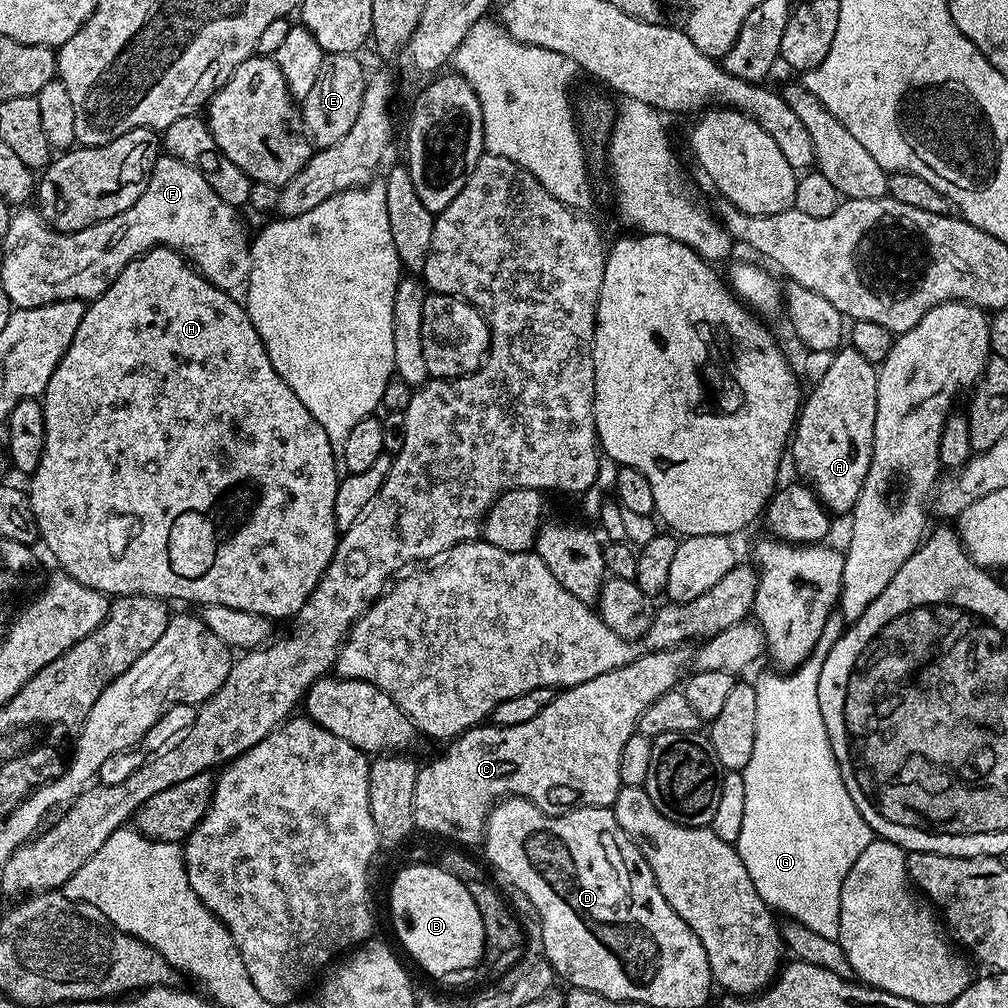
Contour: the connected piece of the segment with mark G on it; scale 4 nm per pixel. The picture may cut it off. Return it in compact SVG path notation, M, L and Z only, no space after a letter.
M813 654L799 668L785 674L780 670L764 672L754 680L758 694L758 718L754 729L754 754L750 754L750 762L744 768L746 782L746 810L742 814L742 834L738 834L738 842L734 845L737 854L742 858L742 866L746 866L746 874L750 874L750 882L754 882L754 890L781 917L796 920L802 926L822 934L822 938L839 940L838 922L840 921L840 899L842 898L842 882L846 882L846 874L850 874L850 866L858 862L858 854L870 846L874 838L871 826L858 814L858 806L854 806L854 798L850 798L850 790L846 790L846 782L842 782L842 774L838 762L834 758L834 750L830 746L830 734L826 734L826 722L822 722L822 706L818 706L818 674L824 661L823 655Z

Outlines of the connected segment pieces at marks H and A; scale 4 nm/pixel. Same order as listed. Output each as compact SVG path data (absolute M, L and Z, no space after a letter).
M167 246L147 249L143 254L137 256L135 260L131 260L116 275L116 279L108 285L108 289L98 299L91 301L85 307L82 322L78 326L70 346L64 351L64 357L56 363L54 374L50 378L42 397L44 449L42 450L42 458L38 462L38 470L31 473L30 476L30 480L32 480L32 492L30 491L31 519L34 521L35 527L36 524L40 527L40 536L44 539L45 546L52 551L53 558L61 564L59 567L79 583L93 588L94 591L107 594L109 597L154 596L167 598L169 601L193 600L194 603L200 604L199 606L221 604L222 606L253 612L255 616L265 618L292 616L295 612L296 615L303 613L304 606L308 602L308 595L316 589L316 583L322 578L326 566L332 561L332 556L336 552L338 529L334 518L334 498L338 494L338 486L342 479L341 473L336 473L338 458L332 453L330 438L326 438L326 430L322 430L322 426L318 426L314 414L310 414L310 410L306 410L306 406L302 406L298 394L294 394L294 390L290 390L287 382L274 370L274 366L264 349L262 338L258 334L258 330L254 330L252 319L248 317L247 307L241 301L239 304L238 301L232 300L233 293L231 291L215 288L208 279L200 275L199 271L191 263L188 263L189 265L184 264L184 260L180 256L183 255L179 251Z
M844 346L831 357L828 369L812 388L812 393L803 397L800 415L790 437L790 456L796 463L809 488L816 493L829 513L851 513L858 502L858 494L866 482L866 474L872 465L872 431L876 421L876 374L877 365L866 362L862 354L851 346Z

